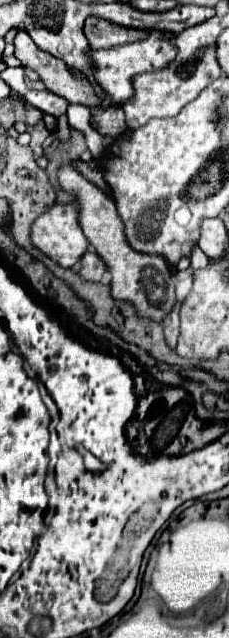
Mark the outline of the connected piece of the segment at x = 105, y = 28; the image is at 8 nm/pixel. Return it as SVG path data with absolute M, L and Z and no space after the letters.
M89 17L85 21L85 37L93 49L111 49L129 41L137 41L137 37L145 37L145 33L141 29L137 31L131 27L115 25L99 17Z

